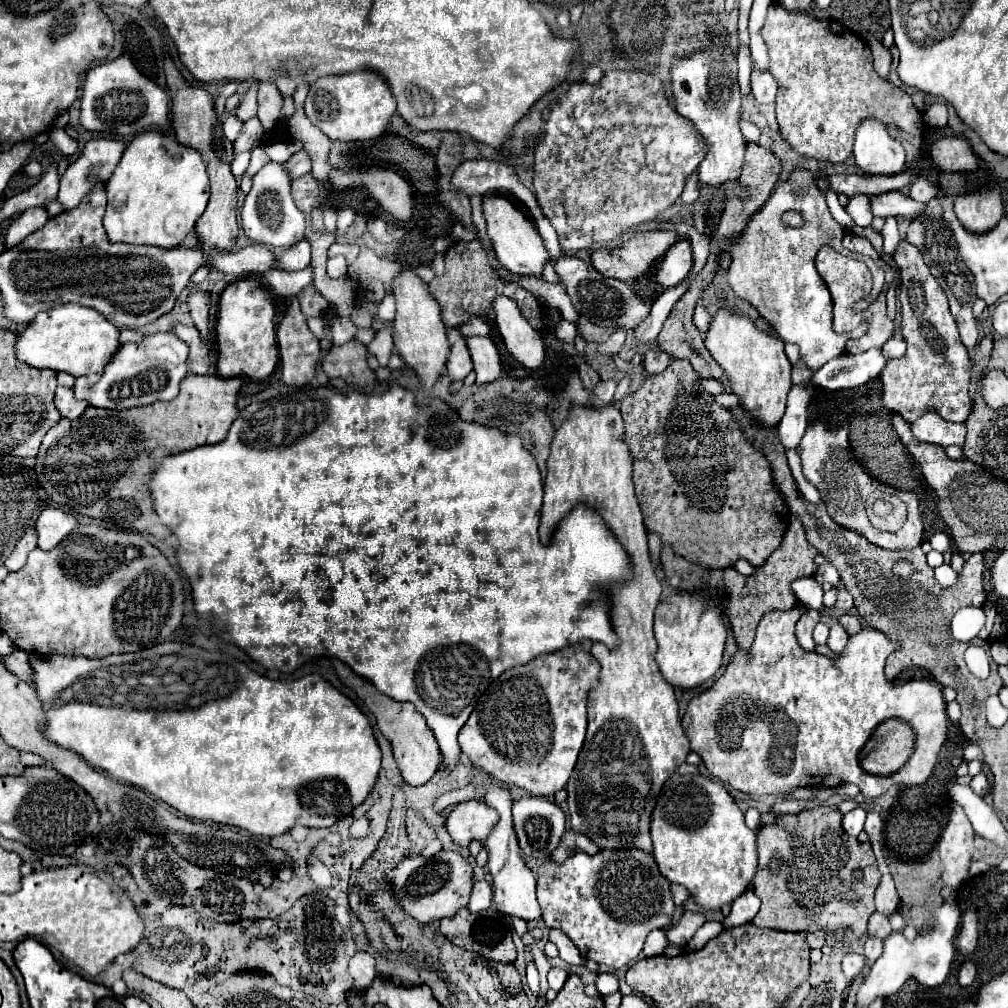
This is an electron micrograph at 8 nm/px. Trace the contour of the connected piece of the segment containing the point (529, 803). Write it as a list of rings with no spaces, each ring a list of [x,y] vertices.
[[[523,796],[513,802],[513,824],[525,856],[551,856],[565,834],[561,808],[537,796]]]

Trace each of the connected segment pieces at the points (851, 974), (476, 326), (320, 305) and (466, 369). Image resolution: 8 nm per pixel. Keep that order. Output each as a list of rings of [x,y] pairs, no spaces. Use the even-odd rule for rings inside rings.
[[[845,954],[841,968],[847,978],[855,978],[865,970],[865,958],[861,954]]]
[[[469,316],[461,326],[457,326],[457,330],[463,334],[463,336],[469,336],[469,334],[479,334],[479,336],[489,336],[489,326],[479,318],[479,316]]]
[[[311,286],[309,288],[305,288],[301,294],[299,294],[299,302],[301,302],[301,310],[303,310],[303,316],[309,320],[309,318],[313,318],[313,316],[323,316],[325,312],[327,312],[327,308],[329,308],[329,304],[327,304],[327,300],[321,296],[321,294],[317,294]]]
[[[449,330],[447,340],[451,346],[451,354],[447,360],[447,376],[449,376],[449,380],[463,380],[473,370],[469,350],[465,346],[463,336],[457,330]]]

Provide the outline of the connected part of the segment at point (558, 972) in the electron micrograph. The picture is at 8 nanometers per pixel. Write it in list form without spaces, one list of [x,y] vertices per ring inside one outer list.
[[[552,968],[548,973],[549,988],[558,992],[569,976],[570,973],[564,969]]]

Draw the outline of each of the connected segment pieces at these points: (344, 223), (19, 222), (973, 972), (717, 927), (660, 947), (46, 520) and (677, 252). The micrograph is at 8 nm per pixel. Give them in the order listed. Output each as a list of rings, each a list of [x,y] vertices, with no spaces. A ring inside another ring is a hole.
[[[349,206],[341,208],[339,210],[339,218],[337,218],[337,230],[335,230],[335,234],[343,234],[353,224],[353,220],[355,220],[355,212]]]
[[[27,208],[25,212],[21,212],[11,224],[9,230],[5,234],[5,248],[15,248],[17,244],[21,244],[21,240],[25,240],[29,234],[33,234],[35,230],[39,230],[41,226],[45,226],[49,220],[47,210],[45,208]]]
[[[968,960],[959,968],[959,984],[963,987],[970,986],[977,977],[977,966],[972,960]]]
[[[705,922],[705,924],[695,932],[695,938],[685,946],[683,954],[693,954],[693,952],[697,952],[697,950],[707,942],[707,940],[715,938],[721,930],[723,930],[721,922]]]
[[[653,930],[647,940],[645,940],[645,946],[643,946],[643,954],[645,956],[657,956],[657,954],[663,954],[663,950],[669,946],[669,940],[665,938],[663,930]]]
[[[47,506],[42,510],[37,526],[35,526],[37,536],[39,536],[39,548],[45,552],[53,550],[77,526],[79,522],[71,514],[63,512],[62,509]]]
[[[679,239],[665,252],[655,268],[655,280],[663,288],[673,288],[685,280],[693,265],[692,250],[686,239]]]

